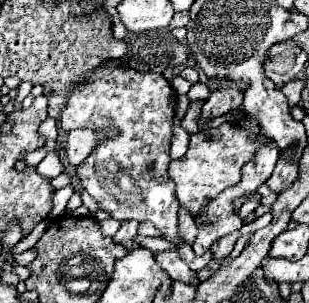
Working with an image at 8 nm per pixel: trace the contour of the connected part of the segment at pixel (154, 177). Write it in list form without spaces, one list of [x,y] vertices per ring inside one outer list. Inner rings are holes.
[[[114,62],[100,66],[90,72],[70,94],[66,108],[60,114],[60,126],[66,130],[72,128],[106,128],[116,126],[120,130],[118,138],[102,142],[94,154],[90,154],[80,166],[76,166],[76,176],[80,180],[80,188],[86,190],[100,206],[100,210],[110,212],[114,220],[138,220],[152,222],[164,240],[172,244],[178,256],[190,266],[190,270],[200,272],[212,260],[212,252],[206,250],[200,258],[196,258],[192,246],[178,236],[178,200],[174,194],[174,184],[166,178],[170,164],[170,138],[172,138],[172,118],[176,108],[176,92],[170,82],[162,74],[140,74],[132,68],[116,66]]]

